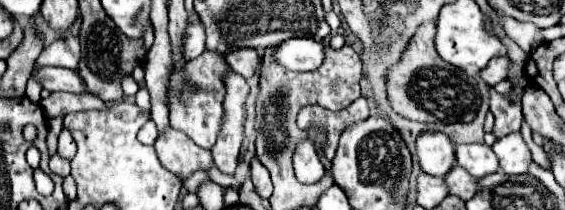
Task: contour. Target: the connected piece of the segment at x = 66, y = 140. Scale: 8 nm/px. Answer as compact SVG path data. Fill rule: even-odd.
M66 128L58 136L58 152L60 152L60 156L66 156L68 160L72 160L76 154L76 142Z

